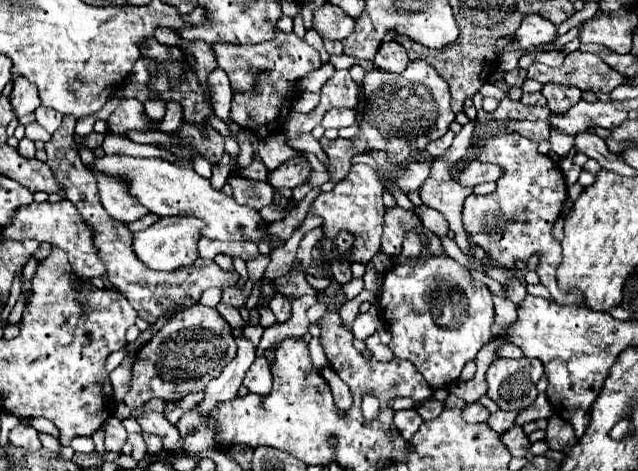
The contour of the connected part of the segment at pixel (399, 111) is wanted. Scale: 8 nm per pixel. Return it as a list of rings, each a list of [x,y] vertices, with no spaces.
[[[411,61],[407,69],[401,75],[383,73],[379,69],[373,69],[365,73],[363,79],[363,95],[365,95],[365,107],[373,109],[367,111],[359,123],[359,135],[351,141],[347,139],[321,139],[321,147],[329,157],[327,171],[331,175],[333,183],[339,183],[351,167],[351,157],[369,149],[381,149],[391,155],[397,163],[405,163],[417,153],[425,151],[425,145],[429,141],[435,141],[445,135],[451,121],[455,119],[455,113],[449,107],[449,87],[441,79],[441,75],[427,65],[425,61]]]

